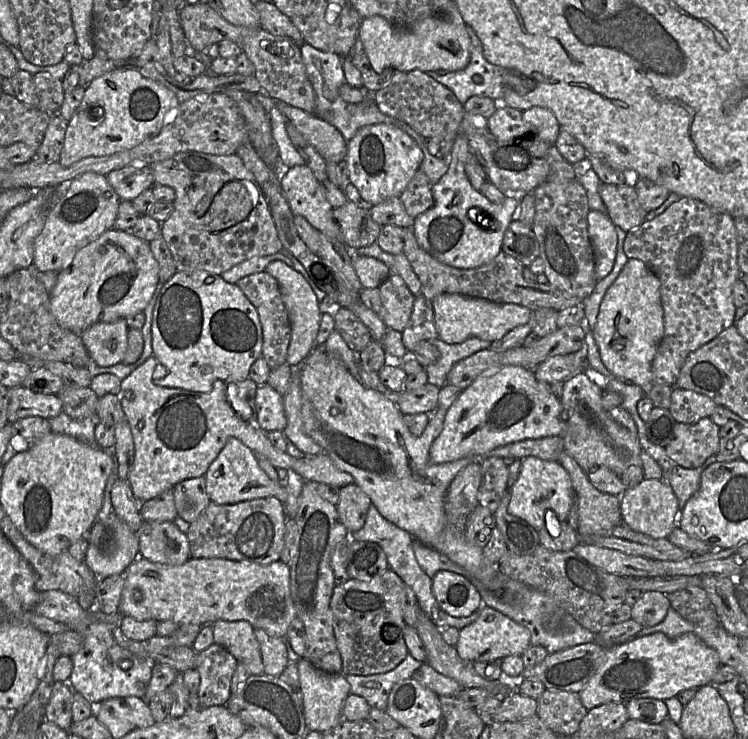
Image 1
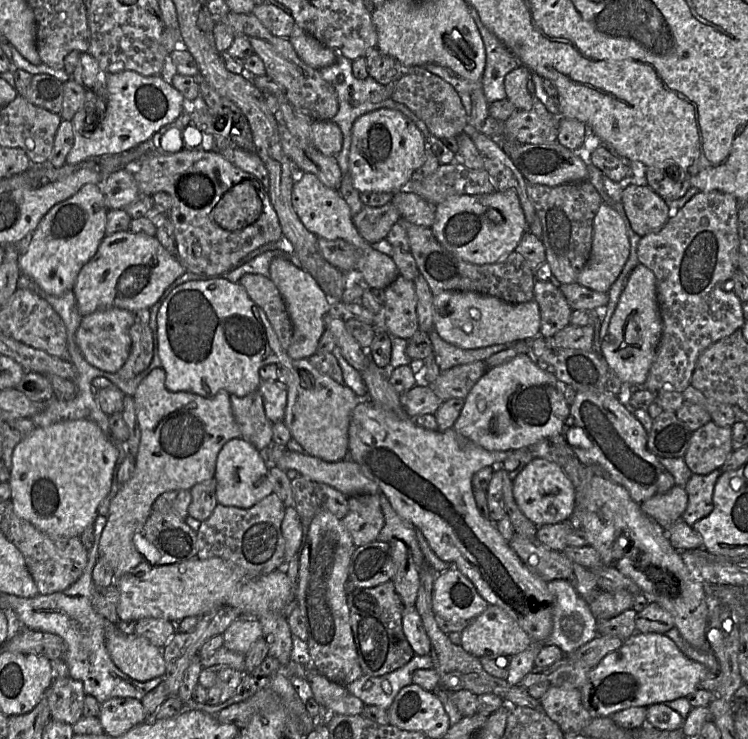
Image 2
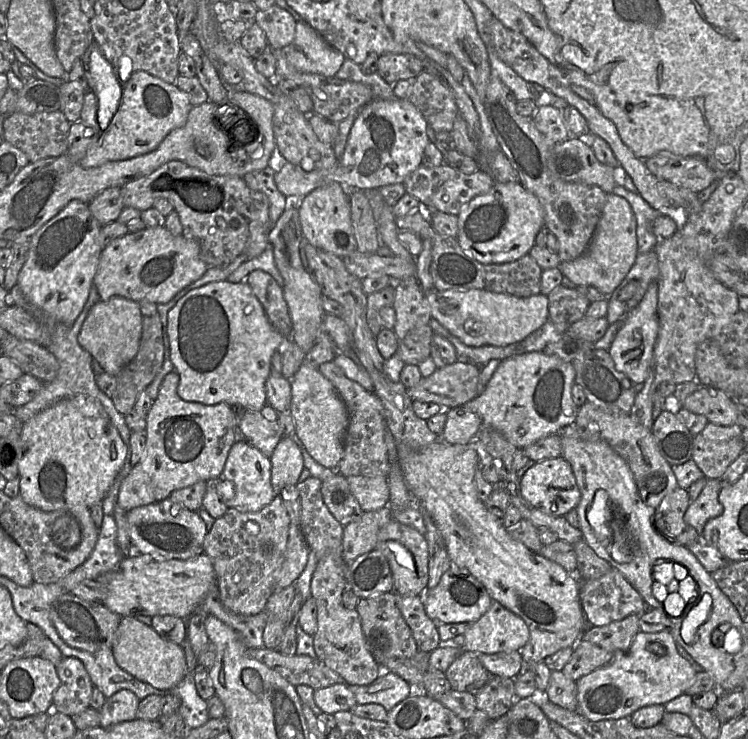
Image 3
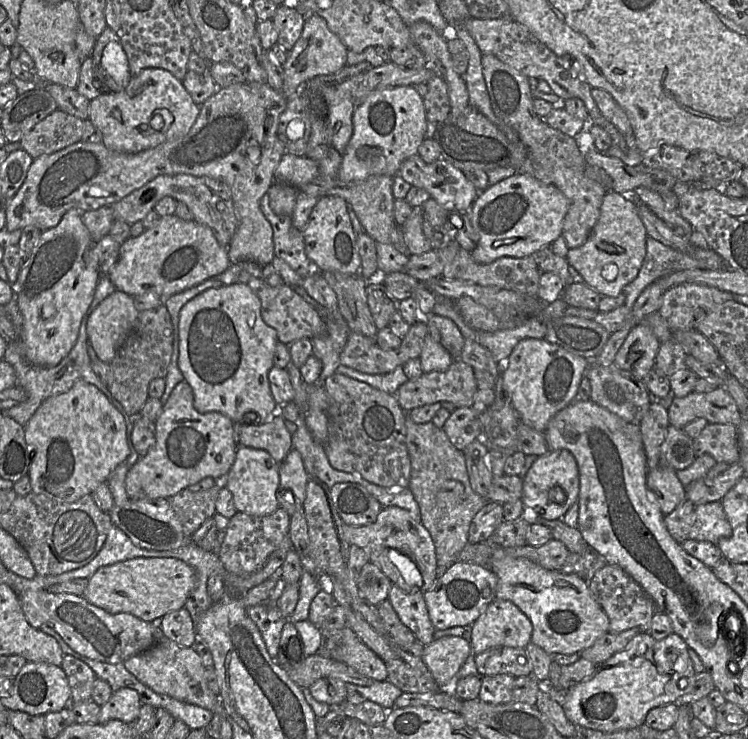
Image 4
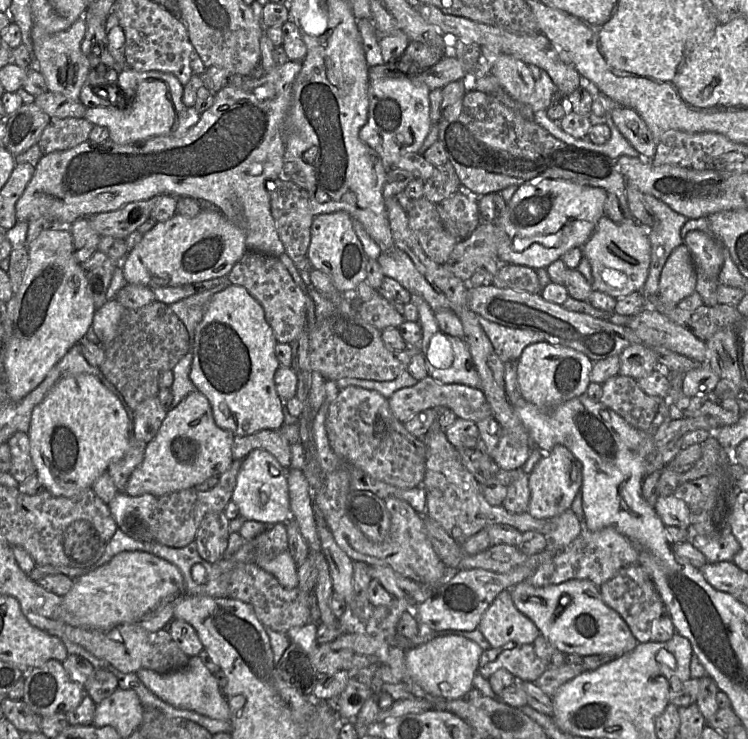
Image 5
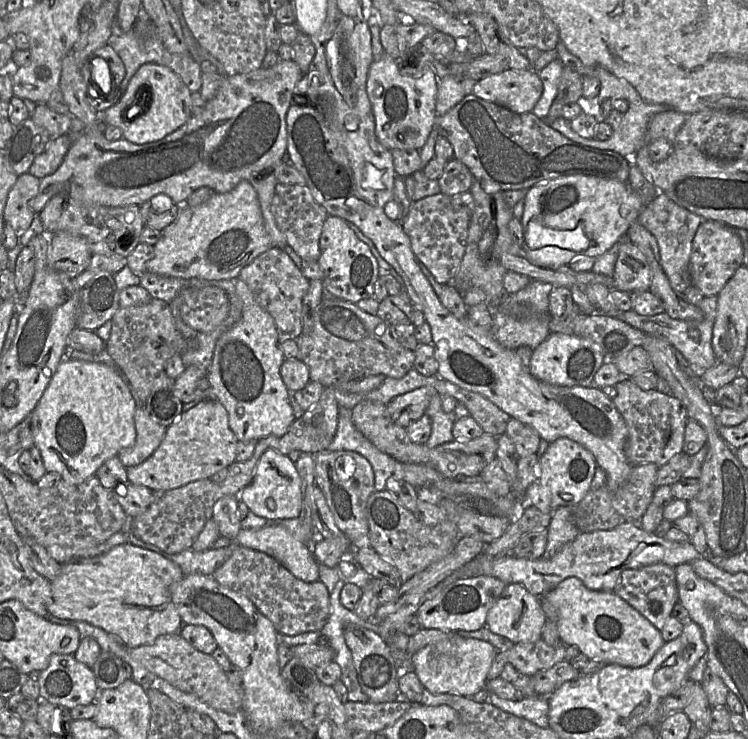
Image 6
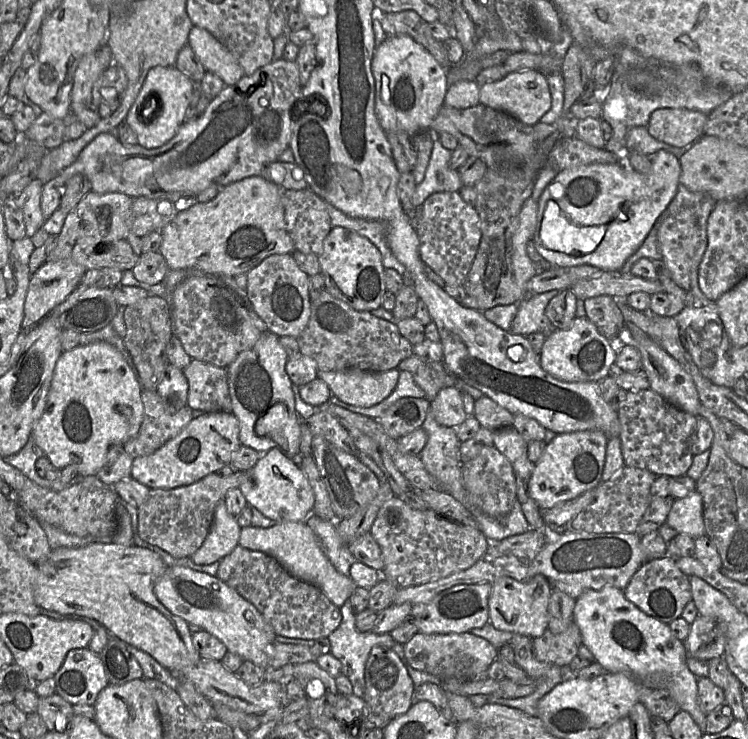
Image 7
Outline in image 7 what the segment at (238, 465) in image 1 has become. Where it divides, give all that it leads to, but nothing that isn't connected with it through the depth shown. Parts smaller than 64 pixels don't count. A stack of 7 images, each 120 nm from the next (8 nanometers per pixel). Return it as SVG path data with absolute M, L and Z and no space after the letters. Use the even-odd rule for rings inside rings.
M277 448L260 453L258 462L246 471L245 481L239 488L249 506L255 507L277 523L302 522L312 515L315 495L305 473Z

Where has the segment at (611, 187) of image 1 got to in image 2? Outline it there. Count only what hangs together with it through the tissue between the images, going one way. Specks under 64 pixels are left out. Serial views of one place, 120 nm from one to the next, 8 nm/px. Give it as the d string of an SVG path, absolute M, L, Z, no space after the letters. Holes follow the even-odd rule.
M626 182L621 203L632 230L641 237L659 231L673 216L667 201L646 183Z

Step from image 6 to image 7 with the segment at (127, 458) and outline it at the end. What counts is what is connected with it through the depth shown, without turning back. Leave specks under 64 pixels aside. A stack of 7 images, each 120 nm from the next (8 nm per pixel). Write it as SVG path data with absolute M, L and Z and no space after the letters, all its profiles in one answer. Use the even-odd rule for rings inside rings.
M142 390L143 420L138 433L124 444L125 451L133 458L154 453L175 437L201 411L188 405L178 412L166 412L156 391Z

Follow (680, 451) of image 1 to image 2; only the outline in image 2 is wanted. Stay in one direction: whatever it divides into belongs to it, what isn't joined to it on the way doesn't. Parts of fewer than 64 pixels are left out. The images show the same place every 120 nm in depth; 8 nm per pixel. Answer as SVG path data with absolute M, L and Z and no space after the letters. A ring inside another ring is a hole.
M710 420L691 433L683 459L693 474L707 475L721 468L732 451L731 427L720 427Z

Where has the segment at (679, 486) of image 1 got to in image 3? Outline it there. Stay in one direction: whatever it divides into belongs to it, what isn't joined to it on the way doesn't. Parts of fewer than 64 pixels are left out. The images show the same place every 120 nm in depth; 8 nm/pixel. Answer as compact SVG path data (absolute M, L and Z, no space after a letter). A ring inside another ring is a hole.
M707 479L701 493L687 508L684 514L685 522L701 534L705 524L723 513L723 506L719 502L719 479Z

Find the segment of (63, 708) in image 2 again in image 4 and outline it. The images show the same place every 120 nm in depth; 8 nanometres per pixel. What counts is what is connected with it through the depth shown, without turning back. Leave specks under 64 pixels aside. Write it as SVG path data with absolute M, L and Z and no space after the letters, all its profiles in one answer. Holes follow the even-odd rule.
M69 655L63 656L60 667L65 672L69 682L70 706L92 700L94 683L97 678L94 671L86 663Z

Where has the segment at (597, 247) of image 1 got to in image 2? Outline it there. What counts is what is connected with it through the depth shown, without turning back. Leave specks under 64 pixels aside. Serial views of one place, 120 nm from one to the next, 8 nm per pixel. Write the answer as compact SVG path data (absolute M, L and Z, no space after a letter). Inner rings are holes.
M602 202L593 223L593 241L590 257L580 271L577 283L599 292L608 292L618 278L630 254L630 241L621 215Z

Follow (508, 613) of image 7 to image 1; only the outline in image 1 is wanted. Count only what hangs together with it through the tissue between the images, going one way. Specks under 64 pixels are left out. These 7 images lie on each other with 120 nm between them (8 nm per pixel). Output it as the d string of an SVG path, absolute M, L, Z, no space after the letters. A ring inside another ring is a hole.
M483 605L475 621L459 630L459 638L455 648L462 659L475 661L489 661L503 659L511 655L521 655L531 644L530 631L499 612Z

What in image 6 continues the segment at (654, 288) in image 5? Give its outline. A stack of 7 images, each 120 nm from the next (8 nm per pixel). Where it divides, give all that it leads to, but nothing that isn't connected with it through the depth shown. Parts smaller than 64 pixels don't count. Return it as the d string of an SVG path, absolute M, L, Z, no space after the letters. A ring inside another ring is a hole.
M665 193L658 195L640 213L638 222L655 238L659 250L659 263L668 277L672 288L678 292L678 286L689 280L690 254L692 242L699 225L704 219L677 205Z

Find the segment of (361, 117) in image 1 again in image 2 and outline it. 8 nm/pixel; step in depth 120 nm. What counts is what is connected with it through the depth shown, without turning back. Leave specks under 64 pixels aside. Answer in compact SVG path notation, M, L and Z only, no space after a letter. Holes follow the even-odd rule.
M338 54L337 60L334 64L320 69L319 72L321 77L333 86L338 98L339 109L337 114L332 119L332 122L337 124L343 133L342 149L336 157L342 176L349 172L349 152L352 142L352 127L355 121L365 114L379 109L391 109L399 111L410 120L412 120L418 127L418 129L423 133L425 140L428 140L427 127L425 123L405 105L395 102L391 98L381 100L379 102L372 102L372 93L378 93L380 90L385 89L385 86L376 82L372 77L368 77L365 80L359 80L354 77L354 75L352 74L352 61L344 57L343 55Z

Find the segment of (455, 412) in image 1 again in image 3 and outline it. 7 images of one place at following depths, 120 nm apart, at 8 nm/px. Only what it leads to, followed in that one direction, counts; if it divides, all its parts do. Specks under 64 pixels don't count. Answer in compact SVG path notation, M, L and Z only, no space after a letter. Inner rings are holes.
M542 351L513 355L500 362L484 391L469 401L466 407L481 418L482 425L499 431L518 449L524 449L538 439L560 433L562 428L574 422L578 411L572 396L574 384L575 369L571 362Z

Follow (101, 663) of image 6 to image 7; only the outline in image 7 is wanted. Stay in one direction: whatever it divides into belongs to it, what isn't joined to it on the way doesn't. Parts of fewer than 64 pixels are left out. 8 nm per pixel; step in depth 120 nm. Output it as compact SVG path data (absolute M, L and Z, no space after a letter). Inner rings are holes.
M110 636L100 653L109 685L123 685L135 679L143 679L143 671L128 651L129 644L117 636Z

